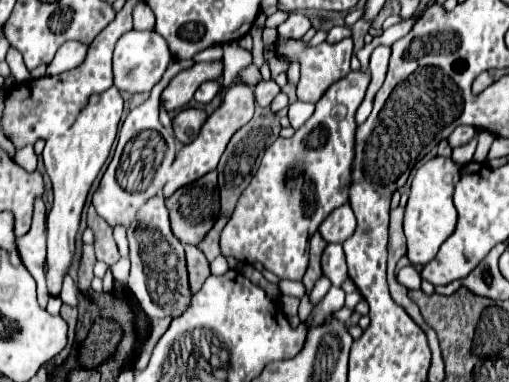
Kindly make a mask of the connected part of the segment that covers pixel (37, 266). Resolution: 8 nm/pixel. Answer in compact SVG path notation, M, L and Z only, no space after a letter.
M38 197L38 201L34 203L34 217L32 217L32 229L24 235L24 237L18 237L16 241L18 241L18 255L22 257L22 261L24 261L24 265L26 265L26 269L28 269L28 273L36 279L36 283L38 283L38 301L42 303L42 305L46 305L48 303L48 299L50 299L50 295L48 295L48 289L46 289L46 273L44 273L44 259L46 259L46 213L44 213L46 209L44 209L44 201L42 201L42 197Z

